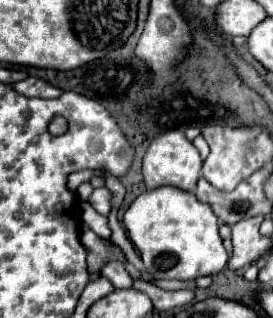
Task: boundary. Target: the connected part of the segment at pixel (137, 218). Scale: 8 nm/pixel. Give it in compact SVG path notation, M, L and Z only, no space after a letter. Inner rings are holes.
M159 187L153 191L145 191L125 211L123 225L127 229L129 239L135 243L139 257L145 263L145 269L155 279L189 281L189 279L197 279L203 275L213 275L213 273L219 273L229 259L223 247L223 241L219 237L219 221L215 213L211 211L211 207L207 207L207 203L201 203L197 195L191 191L181 191L175 187Z

